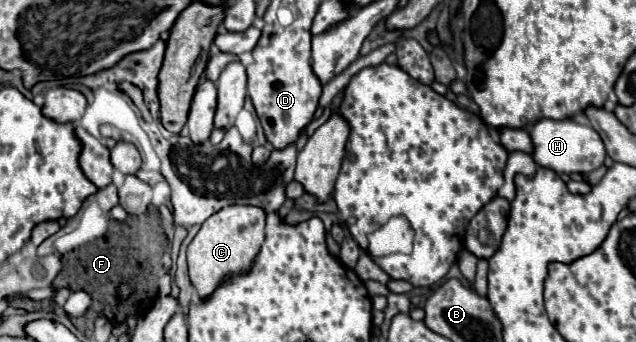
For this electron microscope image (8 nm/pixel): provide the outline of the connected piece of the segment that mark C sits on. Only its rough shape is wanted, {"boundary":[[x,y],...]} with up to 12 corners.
{"boundary":[[255,205],[213,213],[187,247],[189,277],[209,297],[249,271],[265,241]]}

